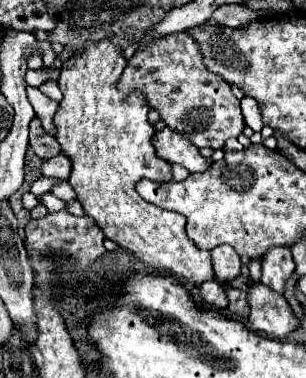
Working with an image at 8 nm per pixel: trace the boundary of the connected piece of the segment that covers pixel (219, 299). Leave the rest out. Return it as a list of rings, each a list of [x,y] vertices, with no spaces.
[[[207,281],[199,287],[199,305],[205,309],[225,309],[227,295],[217,281]]]

